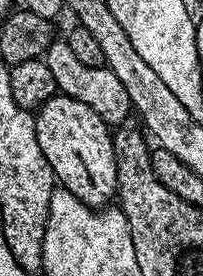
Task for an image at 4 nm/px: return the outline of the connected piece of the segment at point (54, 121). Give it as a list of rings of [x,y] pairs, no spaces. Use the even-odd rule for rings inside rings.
[[[56,93],[36,112],[35,130],[42,154],[49,160],[50,169],[62,188],[91,208],[106,208],[116,198],[114,134],[97,111],[72,96]]]

